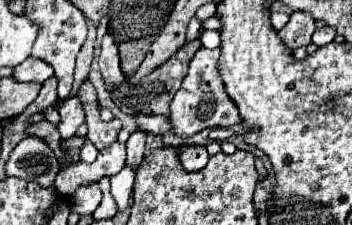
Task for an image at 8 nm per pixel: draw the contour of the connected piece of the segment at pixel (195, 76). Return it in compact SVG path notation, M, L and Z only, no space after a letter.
M200 48L196 52L196 56L190 62L190 70L182 82L182 88L176 92L174 100L170 102L170 120L174 124L174 132L178 136L192 136L204 128L214 128L214 126L234 126L240 124L240 114L238 108L234 106L234 102L228 98L224 84L220 80L220 72L218 72L218 56L220 56L220 48L208 50L208 48Z

